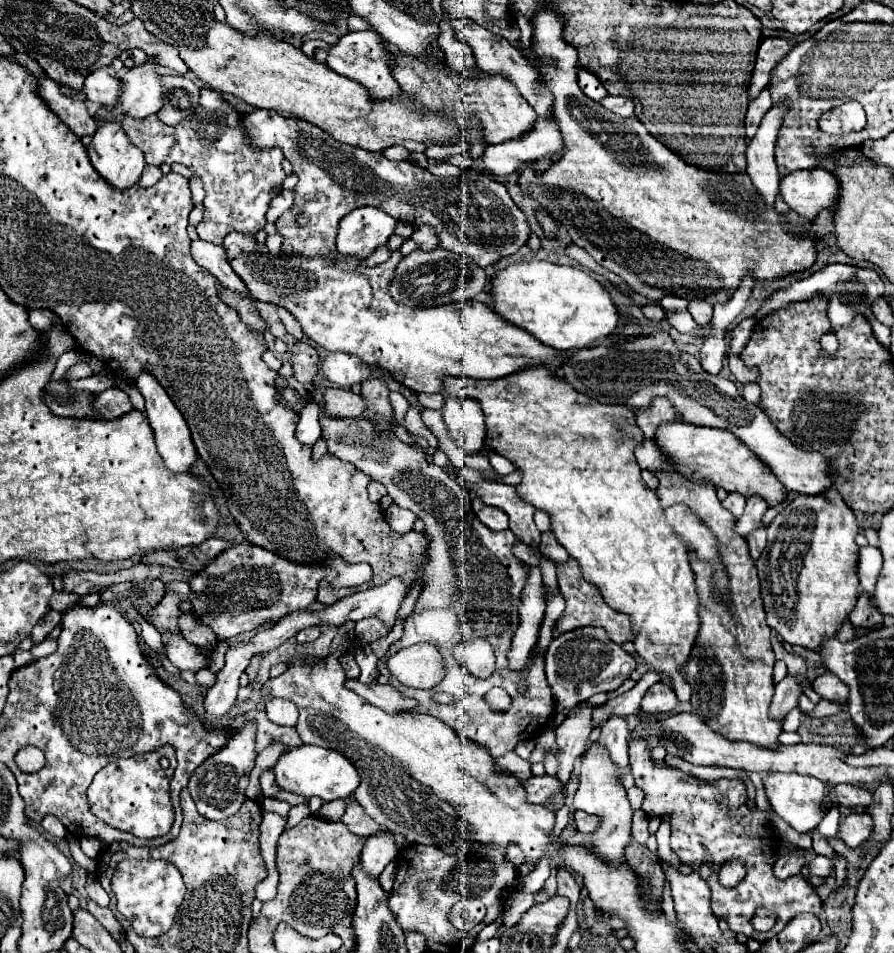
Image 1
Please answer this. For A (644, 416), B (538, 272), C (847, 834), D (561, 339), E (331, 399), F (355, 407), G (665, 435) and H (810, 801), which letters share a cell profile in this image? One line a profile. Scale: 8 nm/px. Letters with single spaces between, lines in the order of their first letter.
A
B D
C
E F
G
H

